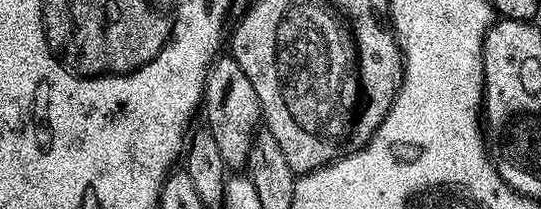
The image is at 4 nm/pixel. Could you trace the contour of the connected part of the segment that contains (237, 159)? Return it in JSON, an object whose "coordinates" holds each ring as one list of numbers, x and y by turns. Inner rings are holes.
{"coordinates":[[222,55,216,59,207,77,205,93,205,112,211,123,209,135,215,142,215,150,223,159,224,165,231,170,239,170,248,163,250,150,255,142,255,134,261,124,259,99,257,90,253,90,253,82,241,70,239,61,234,55]]}

